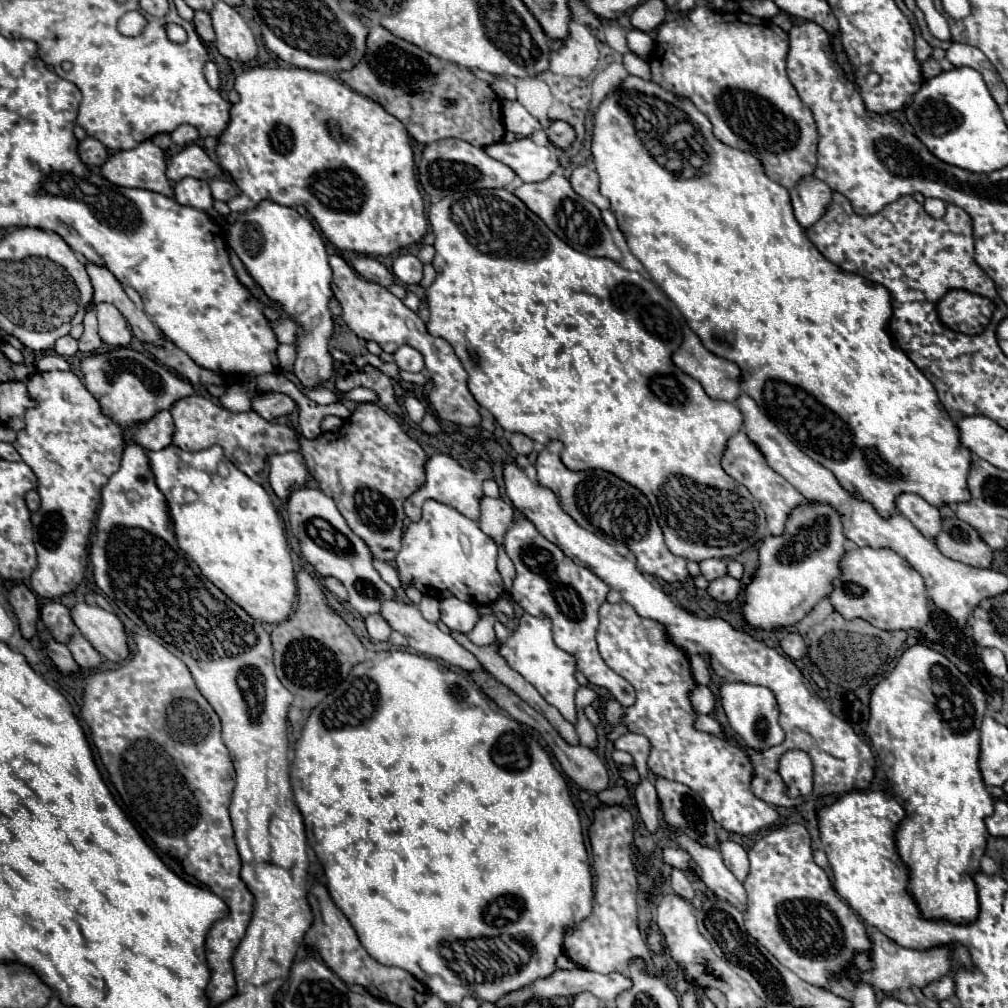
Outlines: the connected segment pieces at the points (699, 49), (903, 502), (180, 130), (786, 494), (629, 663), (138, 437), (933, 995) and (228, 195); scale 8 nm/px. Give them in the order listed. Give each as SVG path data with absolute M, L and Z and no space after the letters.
M697 5L679 17L679 21L663 23L657 29L657 47L649 59L651 79L663 89L691 99L713 123L713 135L719 141L751 153L761 161L769 179L793 189L801 177L815 171L817 127L811 109L801 103L795 87L787 79L787 51L787 33L775 23L753 19L747 13L717 13L705 5Z
M901 493L895 499L895 507L903 517L907 517L921 531L923 537L933 539L941 531L939 509L927 503L923 497L915 493Z
M179 125L179 127L171 133L171 139L173 139L173 143L177 143L177 145L189 145L189 143L193 143L197 137L199 137L199 133L197 133L197 129L193 129L191 125Z
M739 431L737 435L733 435L727 441L725 451L723 451L723 459L721 459L721 467L727 475L731 475L741 485L745 485L751 491L751 495L761 503L761 509L765 511L767 527L769 527L771 535L783 535L785 521L791 515L791 511L795 507L799 507L801 503L807 503L805 497L801 497L801 493L797 493L797 489L793 489L793 485L789 485L779 473L775 473L767 465L767 461L763 457L763 453L759 451L759 447L753 441L749 441L749 437L743 431Z
M605 601L599 609L599 619L597 643L603 661L611 671L627 679L637 693L633 707L621 707L619 703L609 701L605 705L605 719L611 725L625 721L629 731L645 735L653 745L649 769L657 777L693 789L711 811L715 823L725 831L749 835L775 823L775 807L763 803L751 793L747 755L727 741L693 727L695 711L689 701L689 691L695 687L695 681L689 671L689 659L667 639L663 625L639 617L629 603L613 605Z
M161 411L149 423L129 429L127 437L135 439L147 451L159 451L159 449L169 447L173 443L173 431L175 431L175 427L173 427L171 413Z
M945 975L945 977L941 977L941 981L935 981L933 985L927 985L923 989L923 995L927 999L933 999L933 1001L951 999L955 995L955 981L953 981L953 977Z
M215 179L215 181L211 183L211 191L213 191L213 197L215 197L215 199L225 201L225 203L237 195L235 185L229 183L229 181L221 181L221 179Z

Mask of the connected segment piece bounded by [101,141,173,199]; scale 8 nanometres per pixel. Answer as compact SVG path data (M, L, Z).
M143 141L141 145L137 145L135 149L129 151L117 151L113 153L103 165L101 165L101 175L119 187L139 187L139 189L149 189L155 193L161 193L165 197L173 199L173 189L165 177L165 155L163 151L151 143L151 141Z

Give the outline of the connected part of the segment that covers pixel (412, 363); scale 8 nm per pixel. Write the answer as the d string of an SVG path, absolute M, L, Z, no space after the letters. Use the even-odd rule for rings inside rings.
M409 345L399 347L399 349L393 353L393 357L395 357L393 361L397 363L397 367L403 369L403 371L419 373L419 371L423 371L423 367L425 367L425 363L423 363L423 355L421 355L417 349L409 347Z

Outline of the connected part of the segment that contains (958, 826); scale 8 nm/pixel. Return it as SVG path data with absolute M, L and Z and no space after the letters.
M913 645L907 651L903 651L903 655L899 657L895 669L891 671L889 677L885 677L881 683L877 683L877 687L871 693L869 725L867 725L867 737L872 744L873 753L877 753L879 758L878 764L881 769L887 771L887 779L895 791L895 795L899 799L903 799L903 809L905 809L905 819L899 823L897 831L895 831L895 847L899 853L899 859L903 861L903 865L909 869L909 883L907 883L907 891L913 895L917 909L921 911L923 919L931 919L931 921L939 921L945 919L949 923L955 925L969 925L977 919L979 913L979 899L977 899L977 885L973 881L973 875L979 871L979 861L985 853L985 817L993 813L993 797L987 793L981 771L979 771L979 727L987 709L985 703L985 695L983 691L979 691L977 687L973 687L969 683L969 679L941 653L925 647L925 645Z

